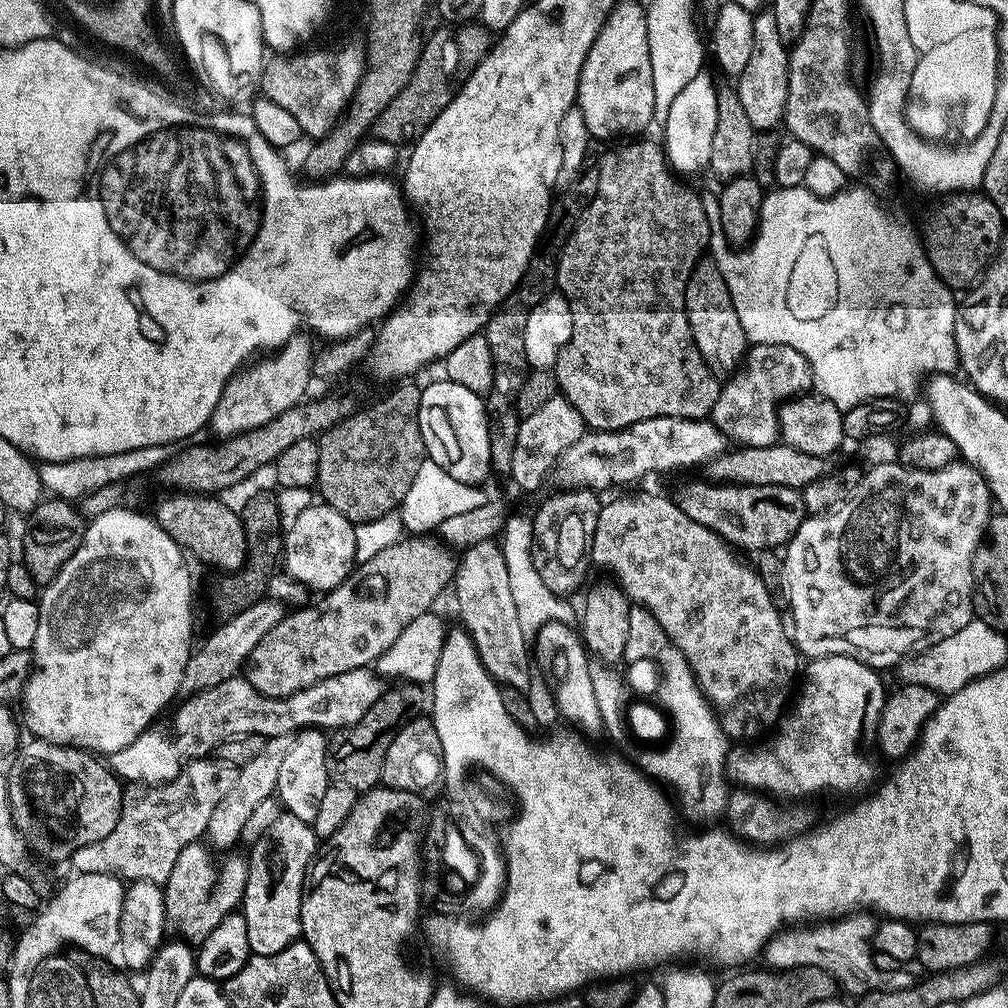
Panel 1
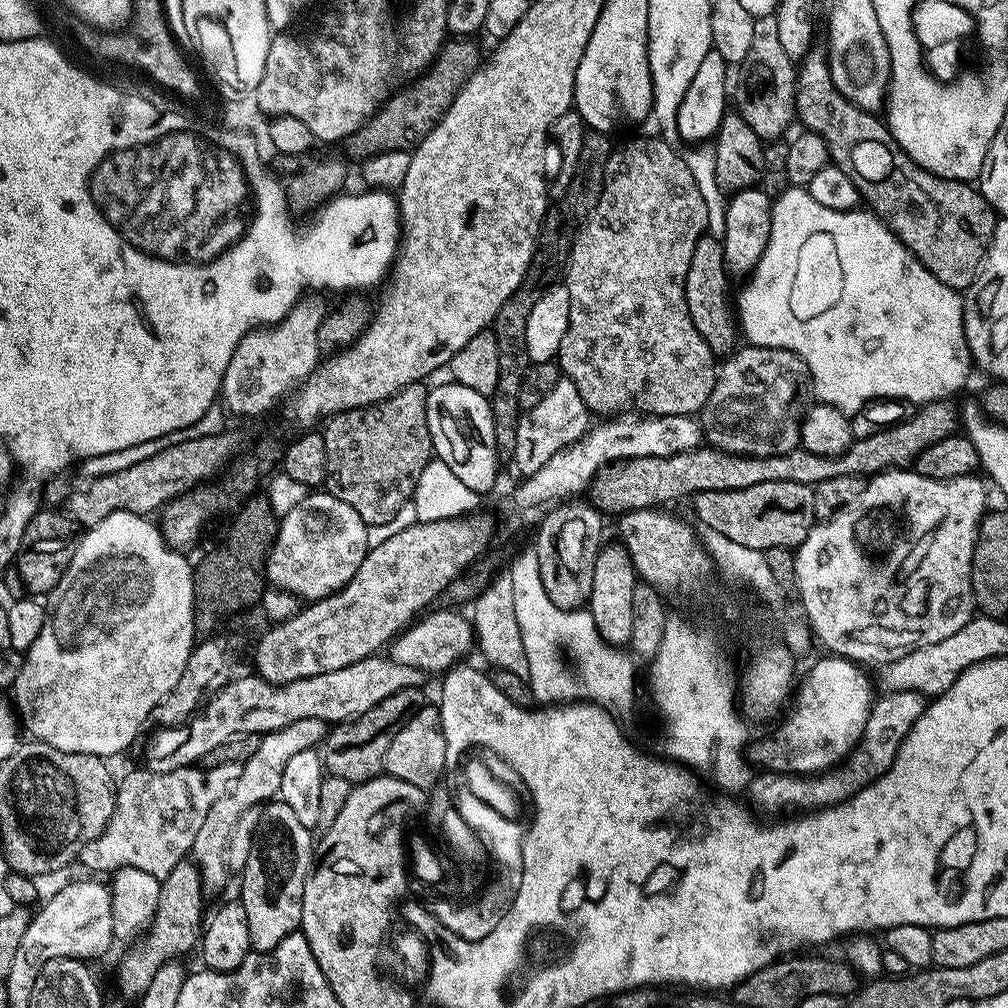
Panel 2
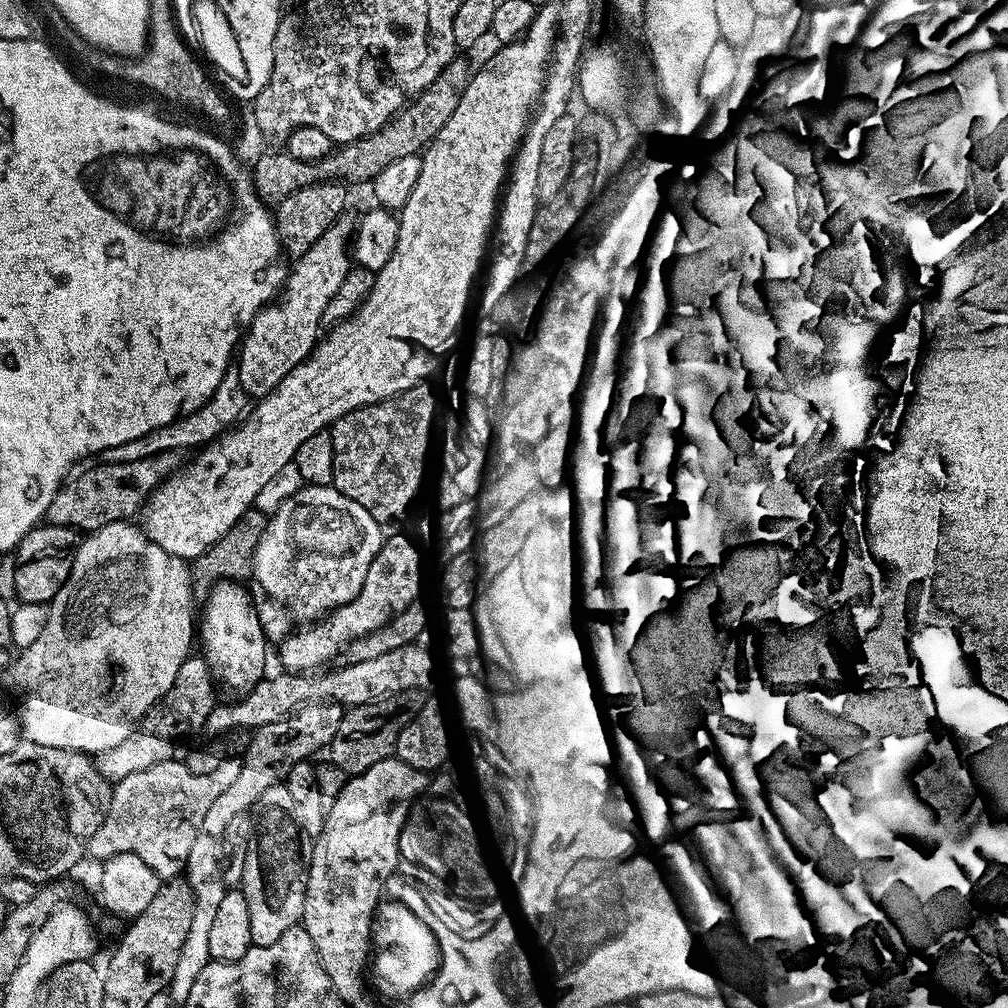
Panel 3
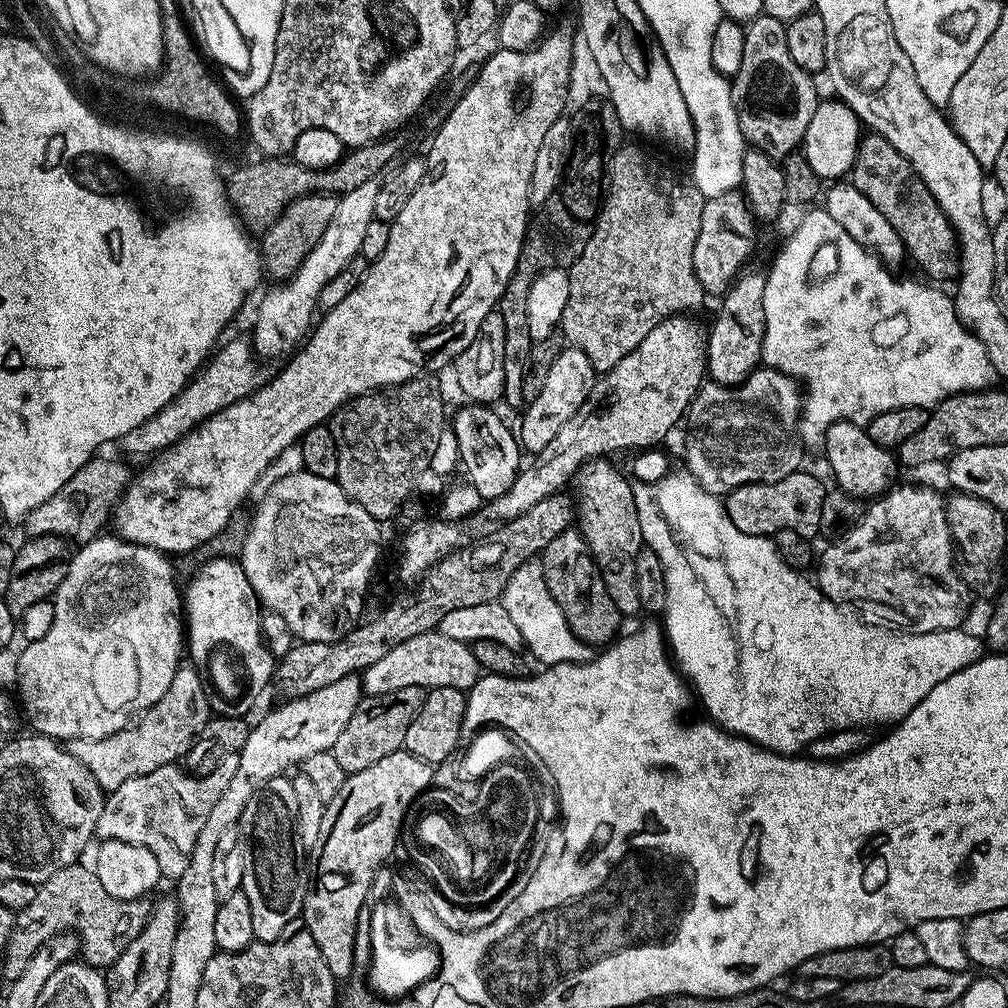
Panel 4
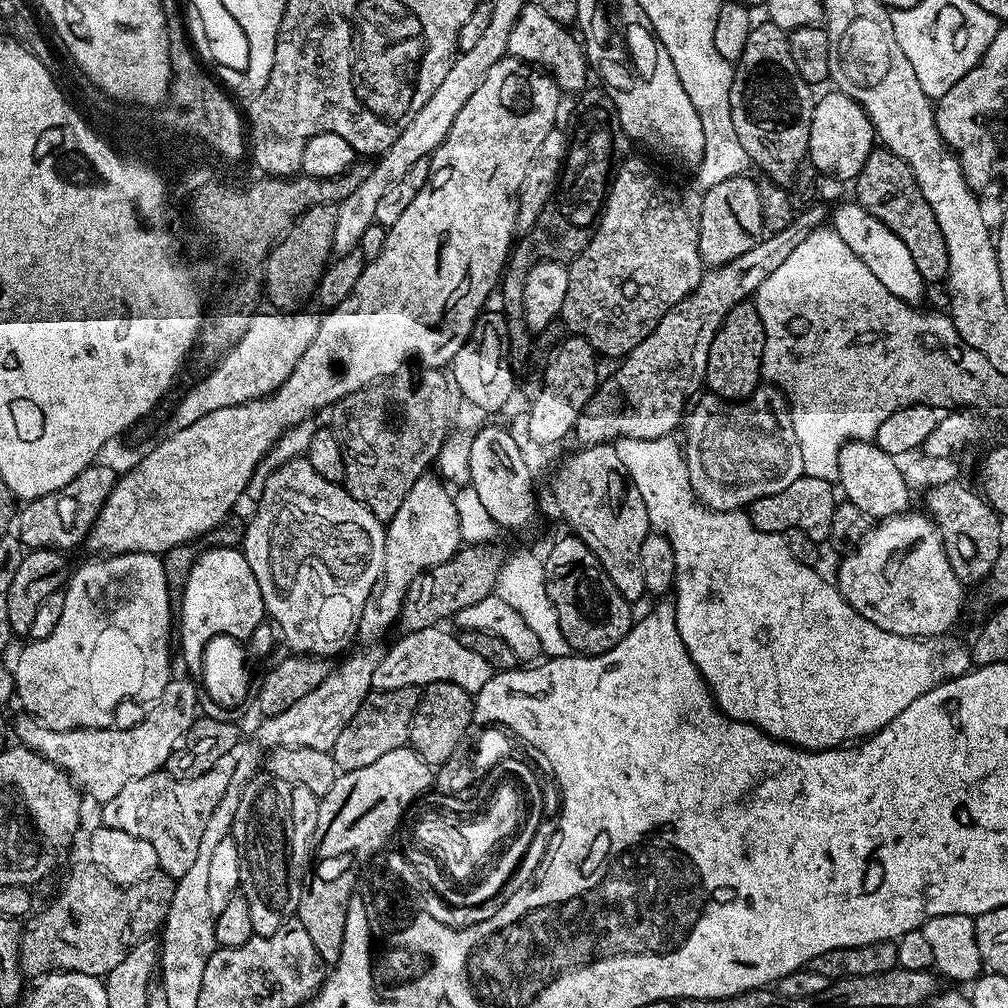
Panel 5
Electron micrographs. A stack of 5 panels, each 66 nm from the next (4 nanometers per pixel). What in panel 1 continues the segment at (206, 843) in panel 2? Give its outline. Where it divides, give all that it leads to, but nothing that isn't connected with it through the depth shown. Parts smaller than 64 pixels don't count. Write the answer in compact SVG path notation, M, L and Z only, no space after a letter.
M277 736L265 739L262 746L262 754L250 758L250 762L239 765L234 786L214 806L214 811L207 823L205 832L207 841L215 848L222 849L222 852L233 849L232 847L241 839L246 822L250 822L250 814L261 811L268 799L273 799L276 783L278 782L278 770L282 767L282 758L286 758L290 740L287 736Z

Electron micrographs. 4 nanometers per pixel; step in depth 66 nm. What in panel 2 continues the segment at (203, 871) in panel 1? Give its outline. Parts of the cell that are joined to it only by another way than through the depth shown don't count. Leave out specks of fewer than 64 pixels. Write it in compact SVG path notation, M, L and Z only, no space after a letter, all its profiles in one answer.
M185 858L170 870L160 881L161 894L158 897L157 912L151 924L139 939L127 950L128 953L120 960L120 969L116 972L116 984L124 996L139 998L144 995L146 986L154 979L154 974L162 970L167 960L183 957L183 952L188 952L197 947L206 923L204 912L204 899L206 893L203 882L200 880L200 870L191 859Z

